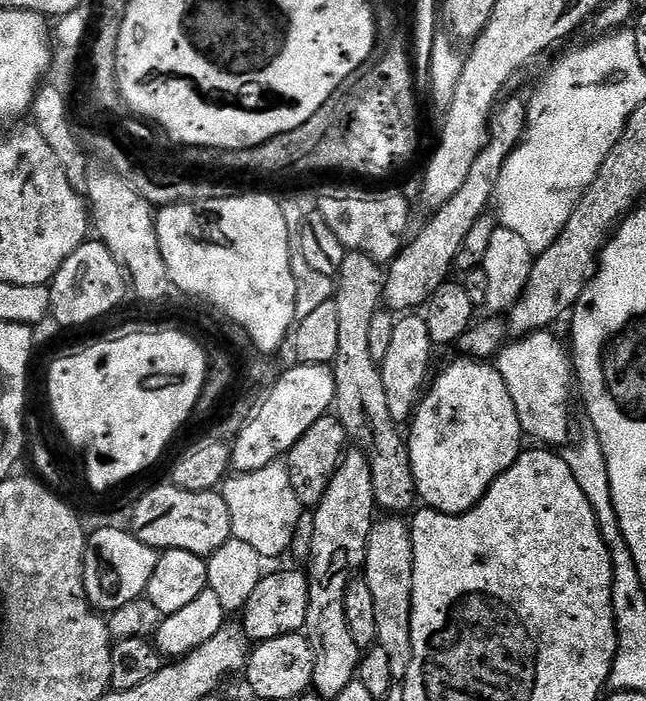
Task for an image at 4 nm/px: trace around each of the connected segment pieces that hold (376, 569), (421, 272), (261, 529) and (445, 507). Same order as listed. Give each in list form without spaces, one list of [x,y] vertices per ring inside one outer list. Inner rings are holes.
[[[377,519],[372,525],[366,546],[366,558],[362,569],[362,578],[370,586],[374,598],[374,618],[378,622],[376,644],[386,650],[386,662],[390,666],[393,681],[402,682],[410,670],[412,657],[412,534],[407,523],[400,520]]]
[[[506,100],[495,109],[490,121],[488,143],[480,151],[478,158],[474,158],[474,166],[470,166],[470,175],[466,177],[466,182],[462,182],[458,194],[454,194],[450,202],[435,209],[431,213],[432,217],[425,222],[424,229],[412,241],[409,239],[401,247],[400,253],[387,265],[382,297],[385,309],[404,314],[427,304],[432,294],[449,279],[448,271],[453,271],[456,255],[463,239],[466,238],[466,233],[480,215],[489,211],[494,200],[496,179],[500,176],[504,159],[517,147],[528,119],[528,109],[521,101],[519,104],[516,100]]]
[[[277,462],[262,470],[229,475],[222,485],[222,495],[230,514],[235,539],[254,546],[262,558],[280,556],[291,549],[302,505],[300,497],[290,486],[288,470],[283,463]]]
[[[476,358],[456,360],[440,377],[431,381],[411,417],[412,433],[407,433],[408,457],[416,483],[416,495],[427,507],[447,516],[461,516],[481,500],[495,480],[520,456],[520,419],[506,384],[491,363]]]

